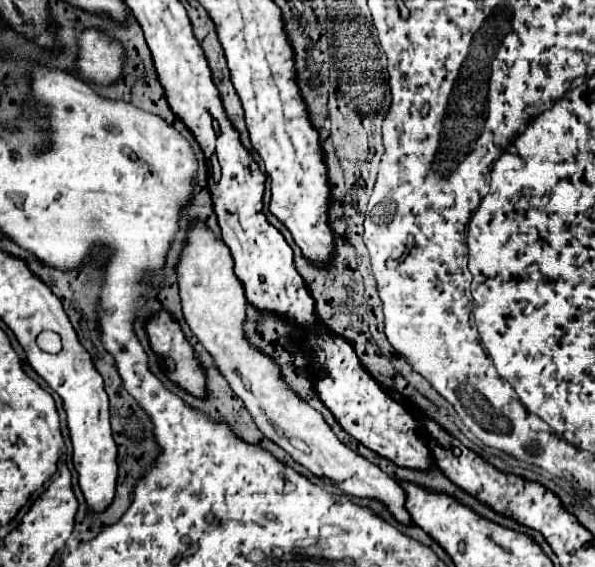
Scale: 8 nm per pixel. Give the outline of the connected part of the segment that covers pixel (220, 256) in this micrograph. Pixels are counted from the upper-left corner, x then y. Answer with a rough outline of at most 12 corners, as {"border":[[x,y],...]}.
{"border":[[192,220],[176,262],[188,326],[260,432],[410,526],[402,486],[344,446],[242,332],[228,246]]}

